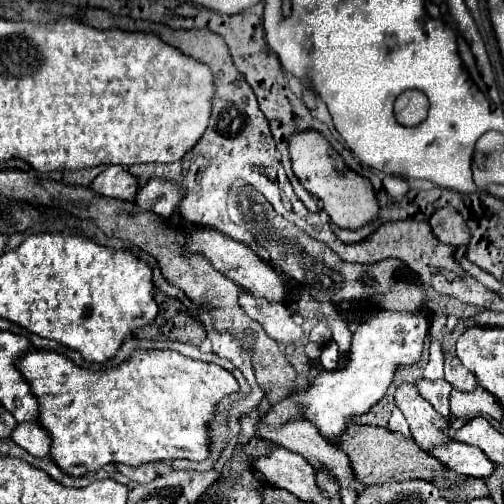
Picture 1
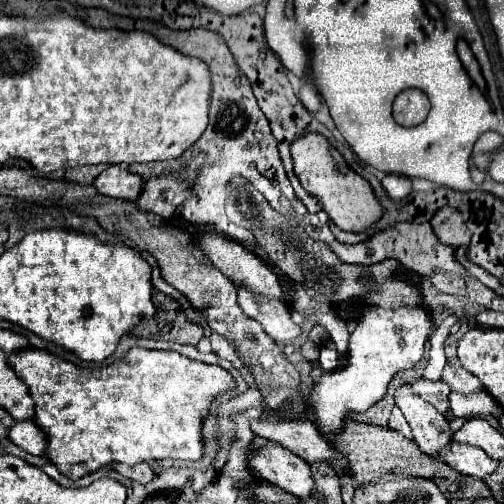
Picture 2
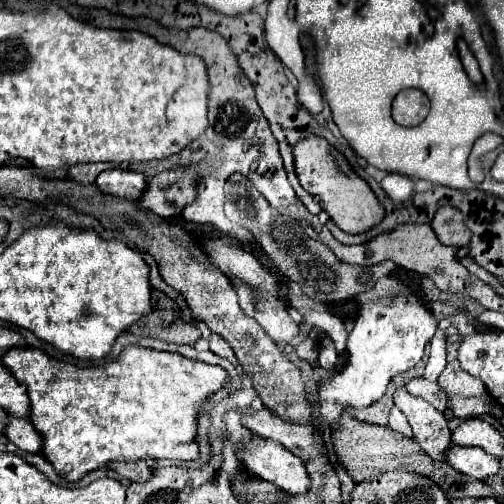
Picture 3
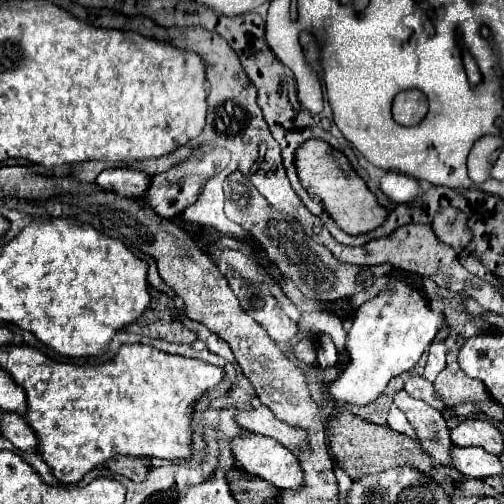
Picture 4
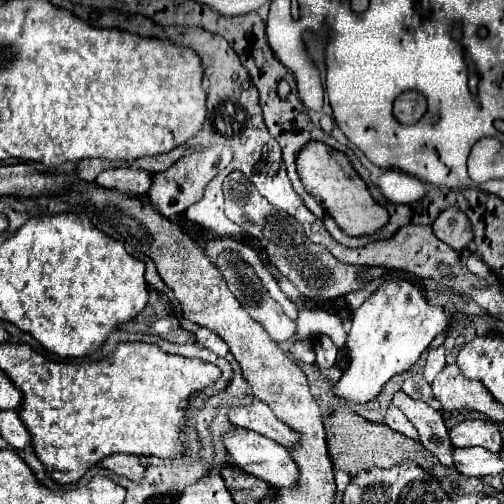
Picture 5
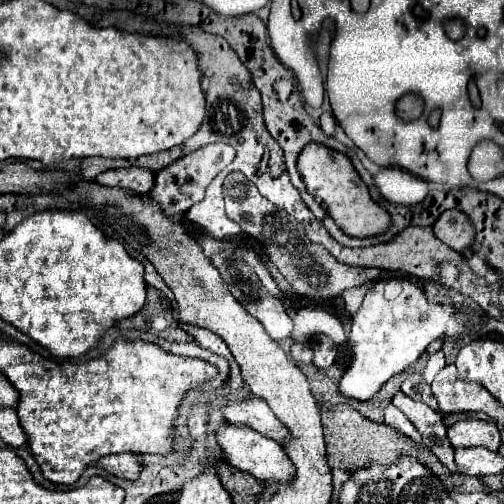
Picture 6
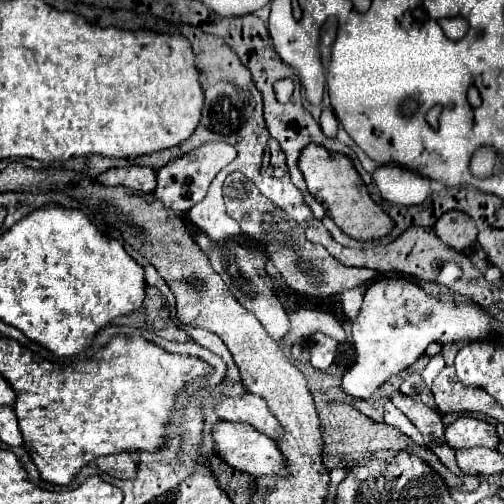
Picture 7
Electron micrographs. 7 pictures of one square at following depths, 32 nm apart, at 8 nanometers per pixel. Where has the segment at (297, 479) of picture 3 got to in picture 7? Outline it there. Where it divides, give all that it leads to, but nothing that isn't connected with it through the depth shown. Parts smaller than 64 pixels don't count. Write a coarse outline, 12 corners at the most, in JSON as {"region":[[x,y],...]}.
{"region":[[250,424],[214,426],[220,456],[240,472],[286,476],[278,444]]}

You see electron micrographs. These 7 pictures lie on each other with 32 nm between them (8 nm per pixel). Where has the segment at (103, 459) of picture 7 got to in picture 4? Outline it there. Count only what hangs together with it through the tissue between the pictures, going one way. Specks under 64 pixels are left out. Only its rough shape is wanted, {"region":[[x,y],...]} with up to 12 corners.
{"region":[[118,456],[106,462],[112,472],[140,482],[150,464],[144,458]]}

